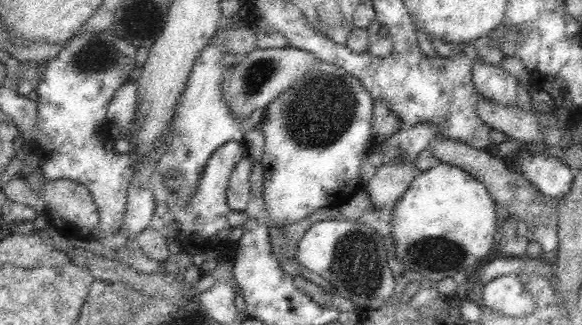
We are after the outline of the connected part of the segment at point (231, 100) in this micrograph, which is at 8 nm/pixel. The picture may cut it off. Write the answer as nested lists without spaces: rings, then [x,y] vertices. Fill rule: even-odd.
[[[290,45],[279,49],[254,48],[247,56],[234,66],[234,71],[227,71],[222,78],[222,97],[230,113],[242,123],[248,121],[257,108],[263,110],[276,98],[279,98],[292,82],[302,78],[312,70],[317,58],[307,50],[300,50]]]

